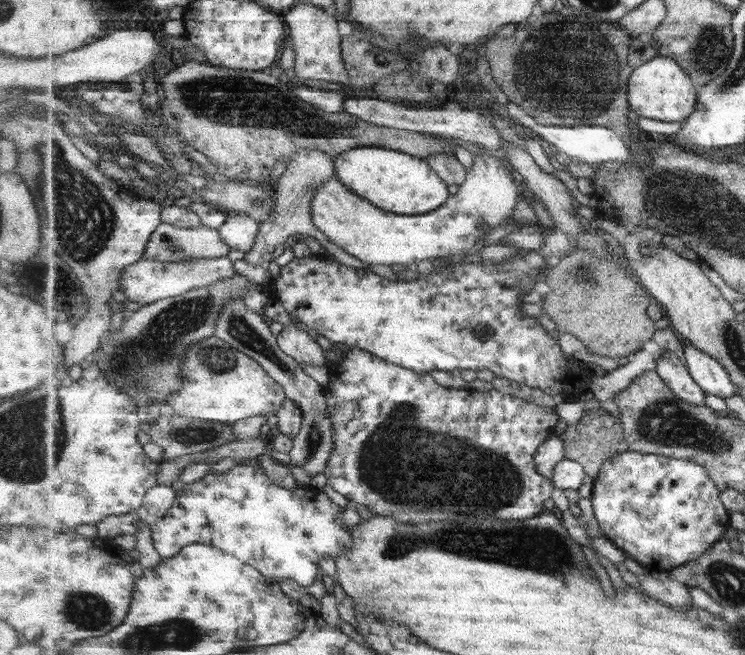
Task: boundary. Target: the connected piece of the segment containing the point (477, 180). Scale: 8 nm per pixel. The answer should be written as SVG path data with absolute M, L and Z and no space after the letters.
M473 154L473 166L469 169L465 182L459 187L455 195L452 195L439 210L429 214L419 215L397 215L387 213L371 204L367 199L355 195L353 191L341 183L338 176L323 183L323 187L317 189L313 203L311 203L311 214L317 228L324 232L330 242L337 245L367 264L373 266L393 266L393 264L403 264L406 267L413 266L415 262L421 260L431 260L431 258L444 258L449 261L461 261L467 255L473 255L481 251L485 244L483 239L493 228L502 226L505 222L512 220L515 206L521 196L521 189L518 183L519 177L506 162L506 159L492 156L491 154Z

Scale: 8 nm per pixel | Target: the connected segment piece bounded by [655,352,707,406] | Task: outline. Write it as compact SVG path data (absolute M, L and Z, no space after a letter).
M667 353L658 358L656 362L657 372L666 380L666 383L683 400L697 406L705 404L707 393L697 381L691 376L690 370L683 360L675 353Z

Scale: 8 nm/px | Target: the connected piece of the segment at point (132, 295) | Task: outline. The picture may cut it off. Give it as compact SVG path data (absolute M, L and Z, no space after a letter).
M143 258L138 263L126 266L120 290L127 300L139 305L148 305L164 298L181 296L190 290L213 285L215 282L231 278L237 274L229 258L191 259L183 262L161 262Z

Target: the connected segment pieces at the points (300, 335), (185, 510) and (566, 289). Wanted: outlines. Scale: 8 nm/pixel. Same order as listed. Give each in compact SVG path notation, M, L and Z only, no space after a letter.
M289 324L278 334L279 346L291 357L302 364L325 366L326 350L307 334L301 325Z
M237 465L229 472L210 472L193 484L184 485L178 493L168 515L151 525L152 537L162 558L173 558L187 545L207 545L223 550L245 564L258 569L267 580L279 582L291 578L305 587L315 584L320 570L320 562L328 556L334 559L354 546L354 536L342 518L342 506L325 491L317 490L317 498L301 494L298 487L289 489L277 486L262 467Z
M577 249L571 256L564 256L556 265L549 267L549 270L544 274L543 282L547 286L547 292L542 303L543 313L547 314L551 321L554 321L557 330L560 332L568 332L575 336L578 340L582 341L593 354L608 356L611 359L617 360L620 356L630 356L635 352L639 352L639 350L645 346L645 342L655 336L655 330L657 330L655 320L649 318L649 314L647 314L647 308L651 306L652 302L655 302L652 294L642 285L635 275L632 275L631 272L627 272L627 269L622 269L617 263L609 259L595 258L593 252Z

